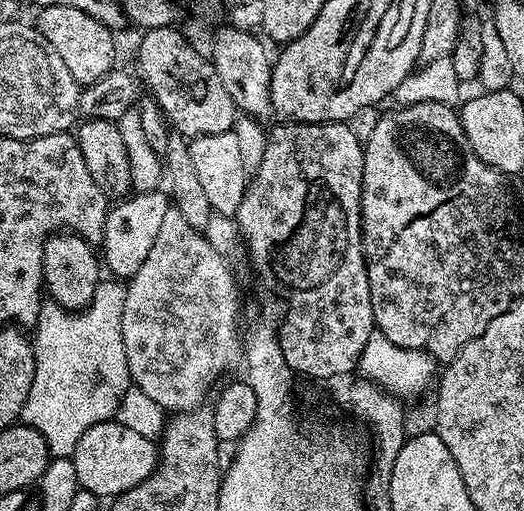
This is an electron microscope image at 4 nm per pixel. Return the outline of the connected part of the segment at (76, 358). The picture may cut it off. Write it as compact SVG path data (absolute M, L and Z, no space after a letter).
M100 282L93 301L82 311L67 311L53 301L44 302L33 328L36 371L33 373L28 399L23 405L21 419L45 437L47 447L55 457L74 456L81 433L112 418L122 398L133 387L129 361L125 361L125 345L121 333L121 313L125 313L127 288L122 282L110 282Z

